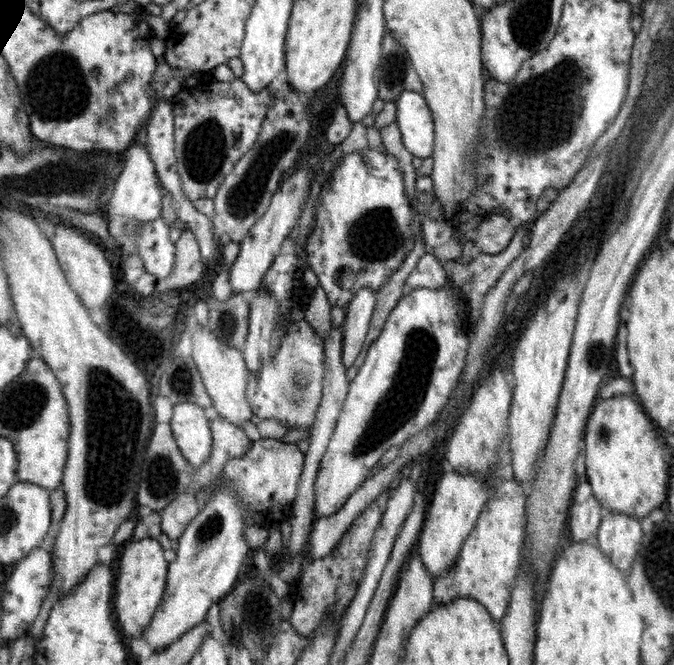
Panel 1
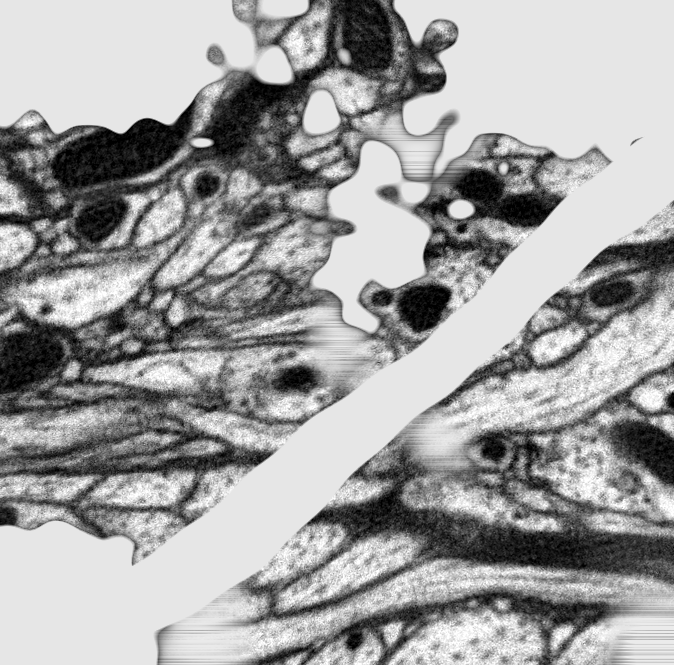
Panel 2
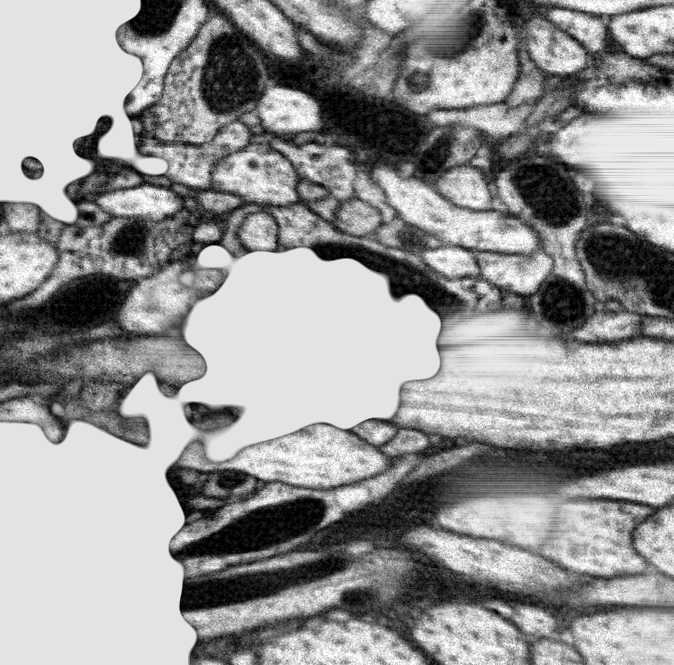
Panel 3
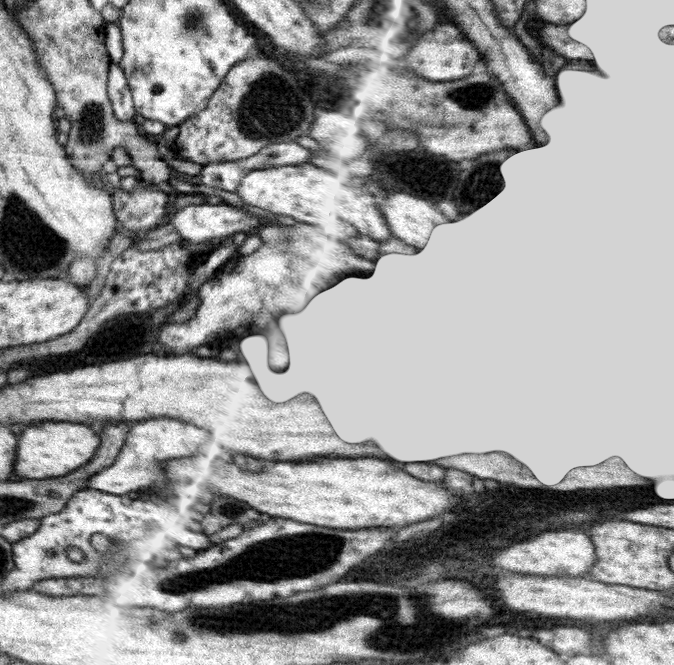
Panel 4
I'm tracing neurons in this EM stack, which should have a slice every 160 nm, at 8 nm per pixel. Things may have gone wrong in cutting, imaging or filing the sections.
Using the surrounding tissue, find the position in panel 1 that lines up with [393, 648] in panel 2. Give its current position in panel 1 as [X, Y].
[634, 402]

